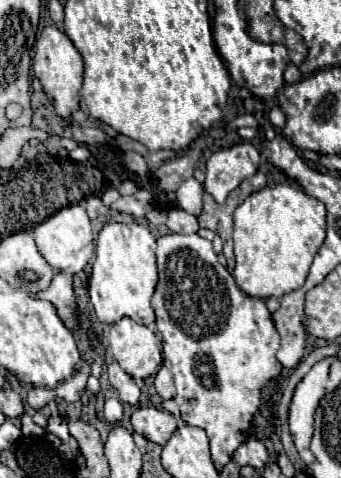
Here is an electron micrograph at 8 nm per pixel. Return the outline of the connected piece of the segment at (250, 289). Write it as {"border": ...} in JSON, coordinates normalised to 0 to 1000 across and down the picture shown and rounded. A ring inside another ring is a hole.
{"border":[[[806,385],[801,393],[777,393],[760,402],[742,402],[695,439],[689,439],[689,544],[695,556],[683,565],[683,582],[695,598],[748,623],[824,623],[830,615],[871,607],[900,573],[906,556],[918,548],[918,536],[941,519],[953,502],[953,427],[883,397],[865,385]]]}

